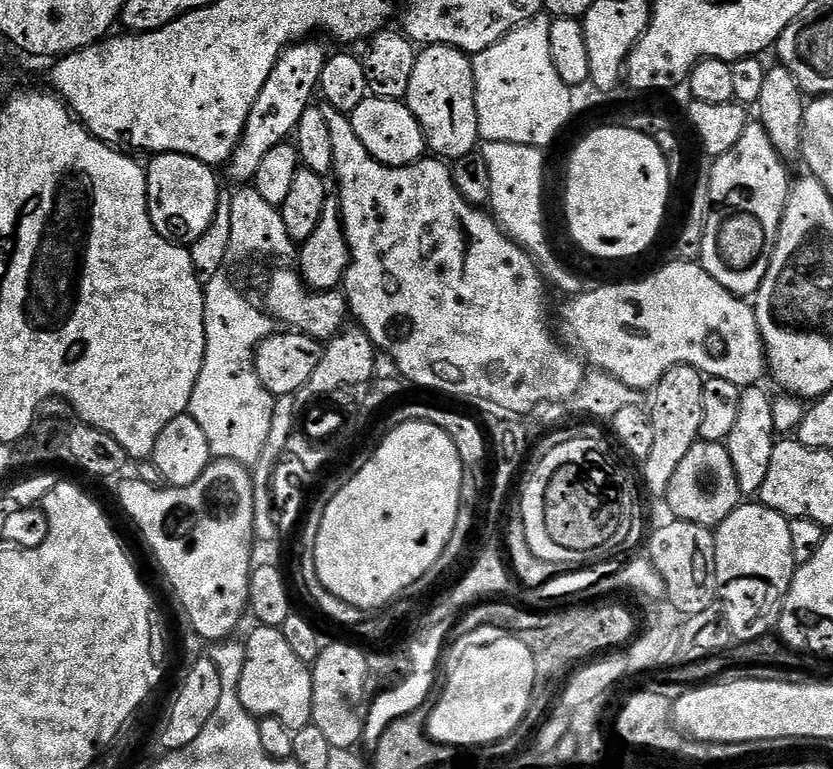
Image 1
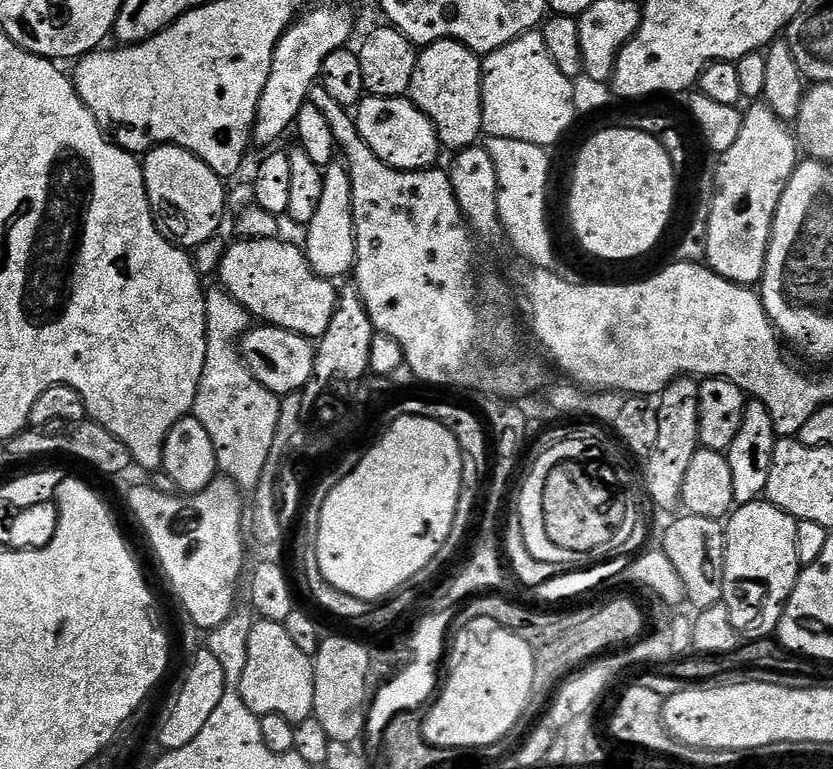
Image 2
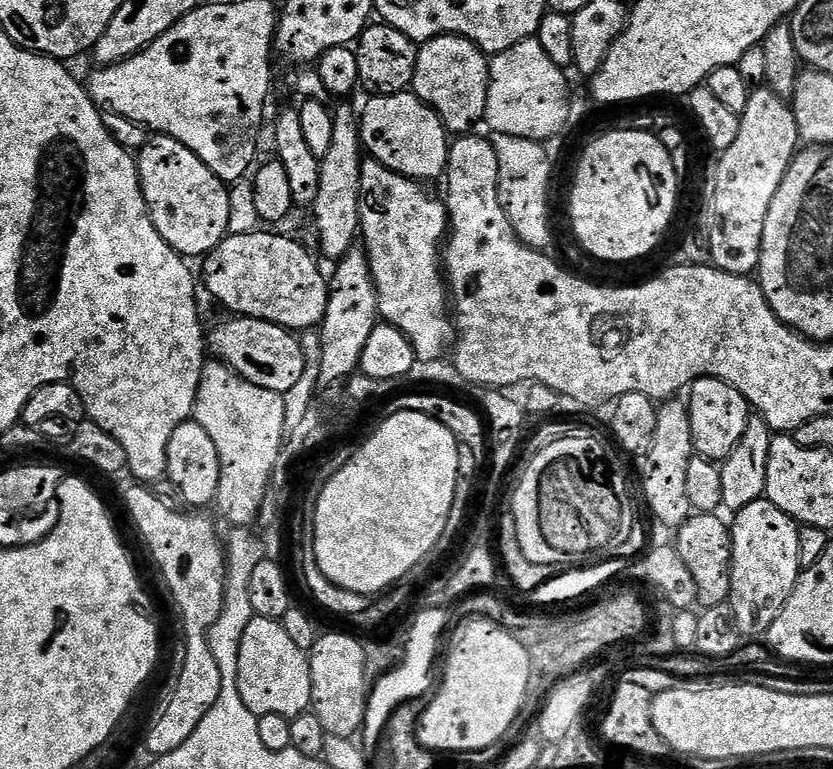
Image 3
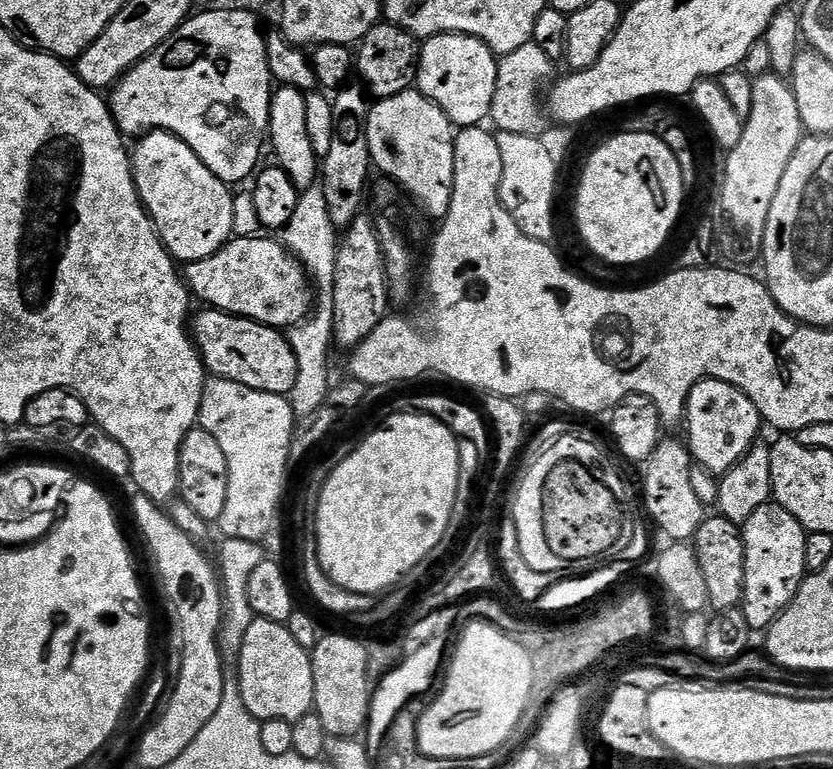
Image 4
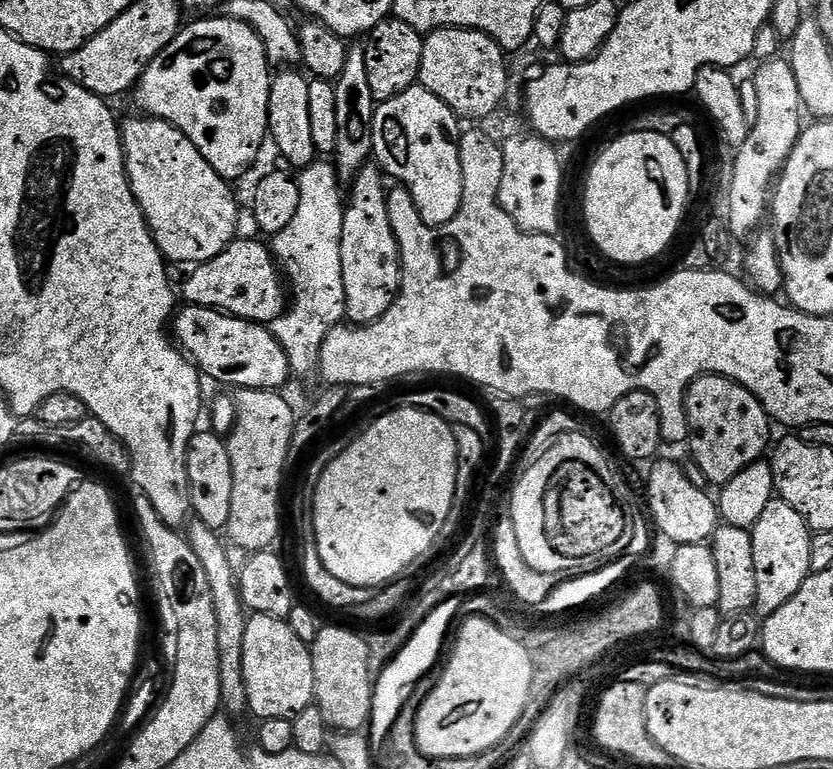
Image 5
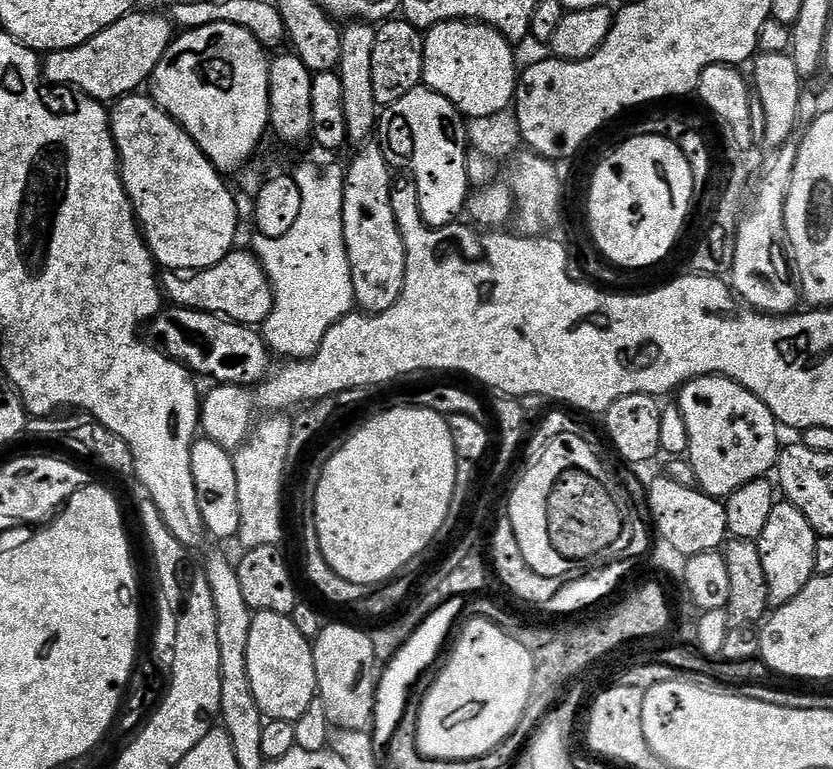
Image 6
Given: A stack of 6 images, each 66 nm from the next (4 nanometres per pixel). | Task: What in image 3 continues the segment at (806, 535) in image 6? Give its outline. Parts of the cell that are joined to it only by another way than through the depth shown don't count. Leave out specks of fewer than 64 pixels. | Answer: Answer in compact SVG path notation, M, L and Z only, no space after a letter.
M766 498L755 500L735 513L731 521L732 530L732 594L730 611L737 629L748 638L760 638L771 630L774 622L782 614L786 602L794 594L796 584L800 581L802 565L800 562L800 529L801 525L791 520L778 506Z

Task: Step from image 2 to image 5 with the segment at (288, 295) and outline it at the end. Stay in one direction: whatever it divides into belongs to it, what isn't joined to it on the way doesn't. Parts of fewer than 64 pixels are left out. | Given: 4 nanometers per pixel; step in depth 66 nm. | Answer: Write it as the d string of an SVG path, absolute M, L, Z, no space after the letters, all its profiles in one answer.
M237 238L222 254L195 265L184 280L183 299L198 308L214 308L240 320L271 326L286 311L286 284L271 247L260 240Z

